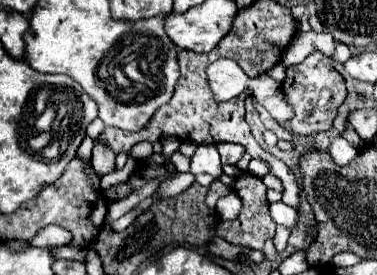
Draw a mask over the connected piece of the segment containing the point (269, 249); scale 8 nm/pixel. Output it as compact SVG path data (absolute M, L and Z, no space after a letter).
M238 177L236 179L236 189L234 189L240 197L242 197L242 213L236 221L222 221L218 227L218 237L226 239L232 245L242 245L248 249L260 249L266 259L274 259L276 257L276 249L272 243L274 231L276 231L276 223L270 217L268 211L268 201L266 201L266 185L258 179L258 177Z

